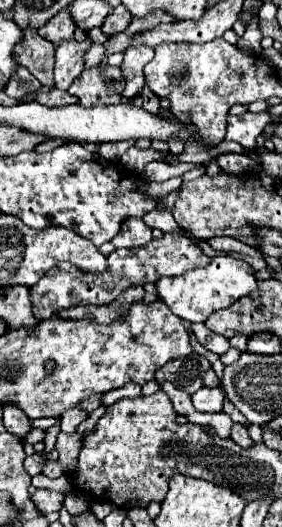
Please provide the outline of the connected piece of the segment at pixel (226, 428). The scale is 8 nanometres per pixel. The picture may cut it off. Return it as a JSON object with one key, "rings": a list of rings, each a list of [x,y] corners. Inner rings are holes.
{"rings":[[[218,412],[218,414],[208,414],[208,422],[196,422],[196,424],[202,424],[202,426],[210,426],[220,438],[228,438],[230,436],[230,428],[232,428],[232,418],[224,412]]]}

